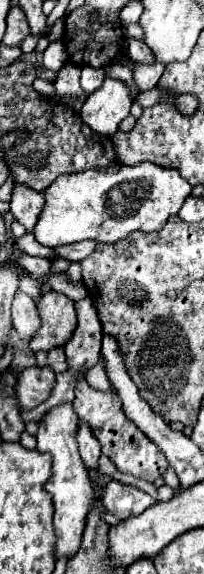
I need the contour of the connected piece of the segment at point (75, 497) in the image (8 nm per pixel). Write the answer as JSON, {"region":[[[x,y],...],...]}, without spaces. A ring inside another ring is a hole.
{"region":[[[71,403],[57,405],[55,409],[49,409],[43,419],[39,421],[37,431],[37,451],[49,453],[53,457],[51,461],[51,477],[45,483],[45,489],[53,495],[53,507],[55,507],[55,535],[57,535],[57,557],[73,557],[81,545],[81,535],[87,523],[87,515],[99,505],[95,497],[95,489],[91,485],[87,469],[83,469],[83,459],[77,449],[77,431],[79,431],[79,417],[71,409]]]}

